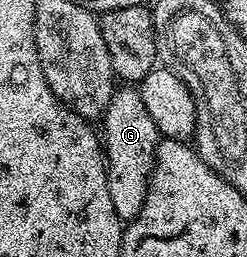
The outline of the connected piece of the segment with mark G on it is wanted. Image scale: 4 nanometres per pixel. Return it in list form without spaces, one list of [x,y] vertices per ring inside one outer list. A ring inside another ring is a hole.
[[[123,85],[114,92],[108,103],[107,111],[101,118],[101,142],[107,160],[107,180],[109,198],[113,200],[113,209],[121,221],[135,219],[145,205],[147,183],[151,179],[151,170],[155,168],[155,155],[160,134],[145,101],[141,101],[138,90],[131,85]]]

